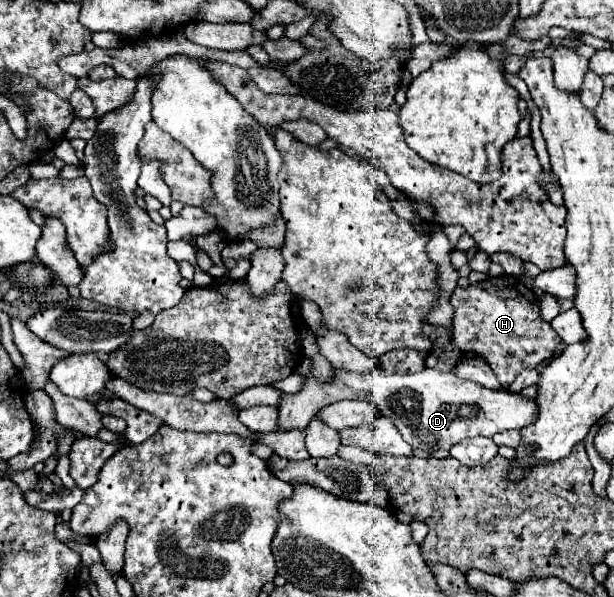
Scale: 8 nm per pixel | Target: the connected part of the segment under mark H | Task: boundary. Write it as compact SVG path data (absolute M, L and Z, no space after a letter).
M500 275L500 277L488 277L486 281L470 285L466 289L464 287L456 287L456 291L452 295L452 305L456 309L456 317L454 317L454 341L456 341L456 345L462 347L464 351L482 355L490 363L490 367L498 375L498 381L504 387L510 381L514 381L514 377L522 369L538 367L538 365L546 363L548 355L554 355L556 347L560 345L558 333L550 327L550 323L546 323L540 317L540 309L538 309L538 301L536 301L534 291L528 289L516 277Z

